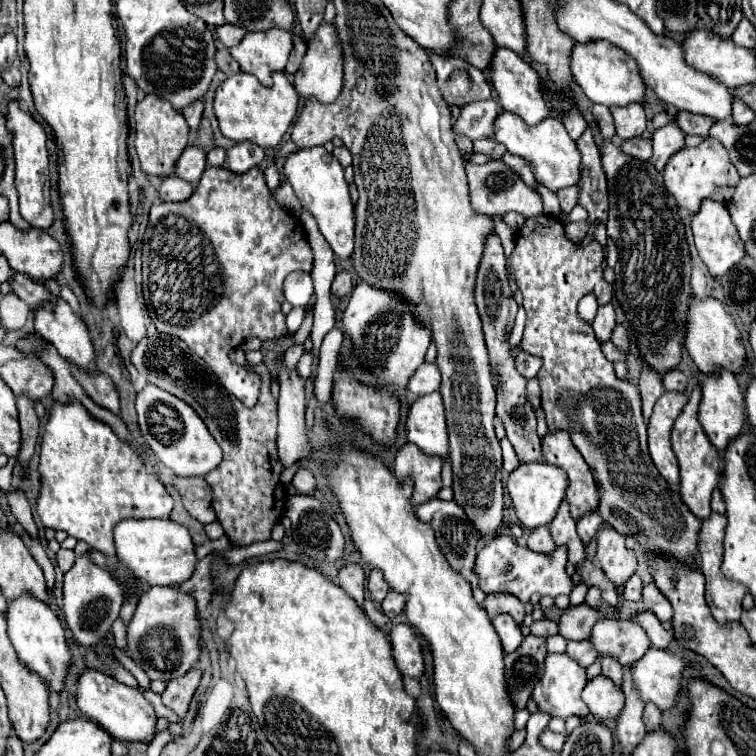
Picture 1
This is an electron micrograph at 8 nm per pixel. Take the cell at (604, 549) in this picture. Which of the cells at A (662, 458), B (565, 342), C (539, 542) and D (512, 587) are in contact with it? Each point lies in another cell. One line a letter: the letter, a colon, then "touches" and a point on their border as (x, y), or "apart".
A: apart
B: touches (615, 529)
C: apart
D: apart

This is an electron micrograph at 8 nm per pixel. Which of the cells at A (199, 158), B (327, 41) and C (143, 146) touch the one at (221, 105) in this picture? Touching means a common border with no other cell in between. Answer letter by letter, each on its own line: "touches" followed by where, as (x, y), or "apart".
A: apart
B: touches (296, 91)
C: apart

